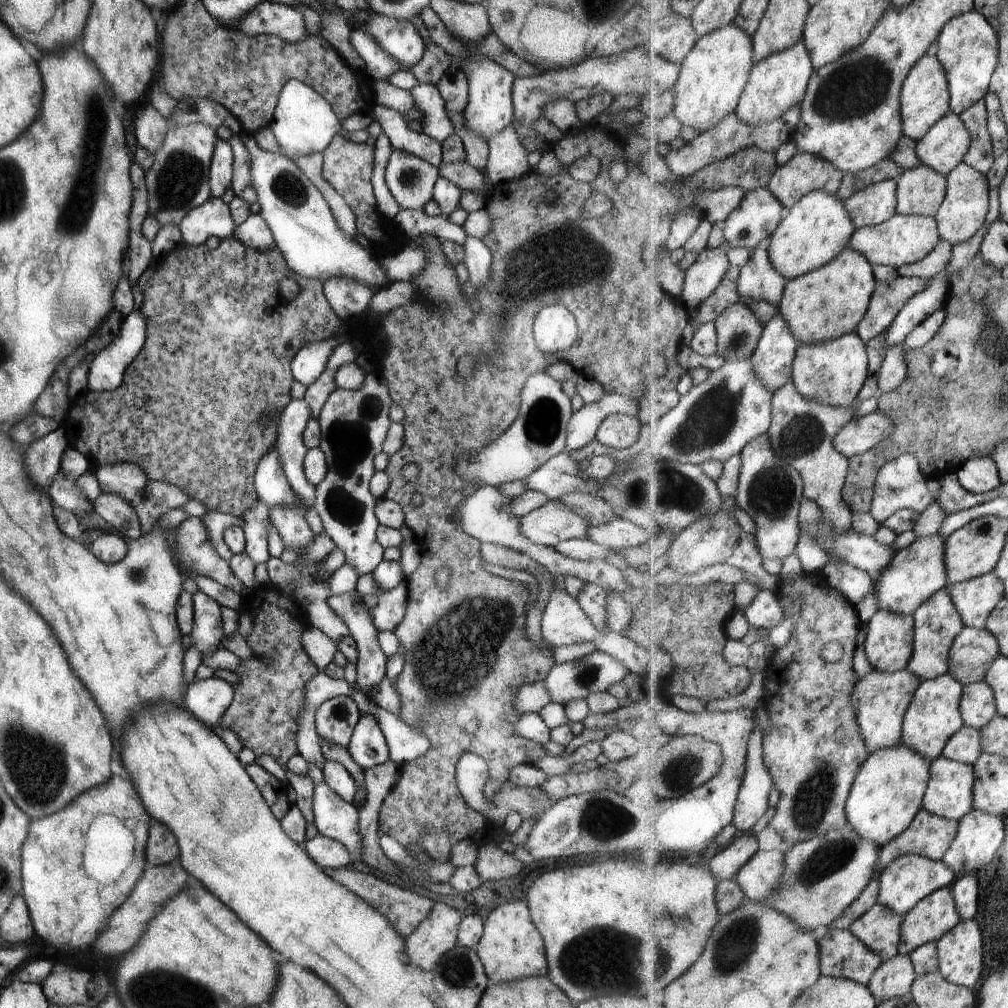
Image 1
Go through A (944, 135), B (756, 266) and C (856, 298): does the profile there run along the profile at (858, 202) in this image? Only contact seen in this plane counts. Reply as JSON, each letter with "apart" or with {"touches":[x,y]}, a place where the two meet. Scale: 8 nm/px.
{"A":"apart","B":"apart","C":"apart"}

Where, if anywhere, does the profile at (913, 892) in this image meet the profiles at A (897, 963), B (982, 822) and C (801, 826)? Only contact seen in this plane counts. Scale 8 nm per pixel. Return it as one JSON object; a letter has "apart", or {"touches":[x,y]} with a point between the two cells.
{"A":"apart","B":{"touches":[950,868]},"C":"apart"}

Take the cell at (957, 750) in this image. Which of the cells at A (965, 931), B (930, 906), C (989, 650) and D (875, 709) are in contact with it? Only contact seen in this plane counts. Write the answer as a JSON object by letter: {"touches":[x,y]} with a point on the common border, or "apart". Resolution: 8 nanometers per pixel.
{"A":"apart","B":"apart","C":"apart","D":"apart"}

